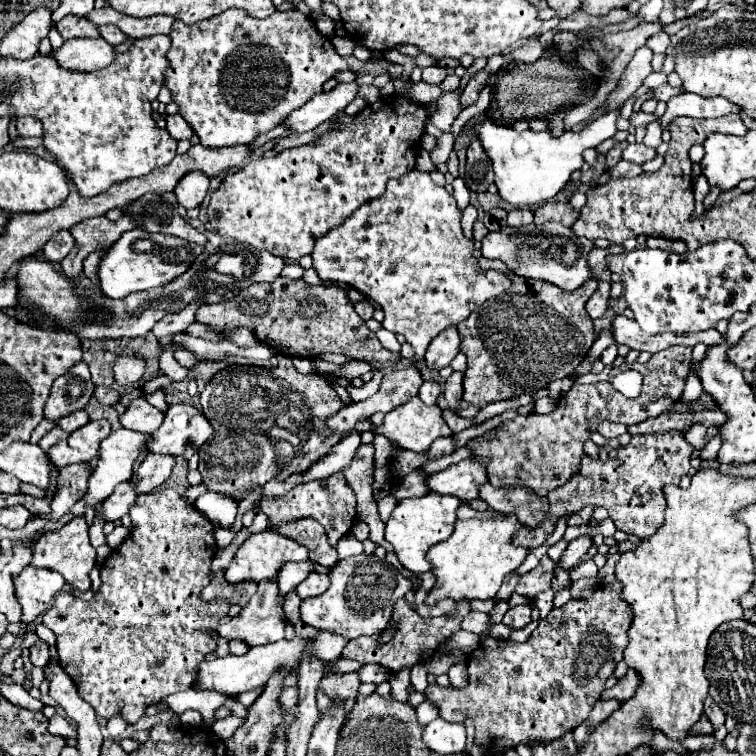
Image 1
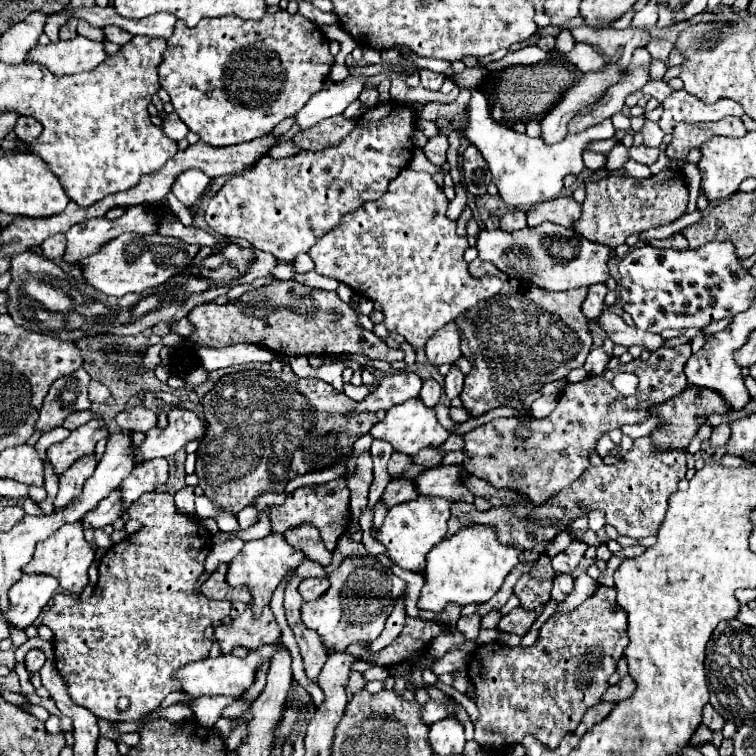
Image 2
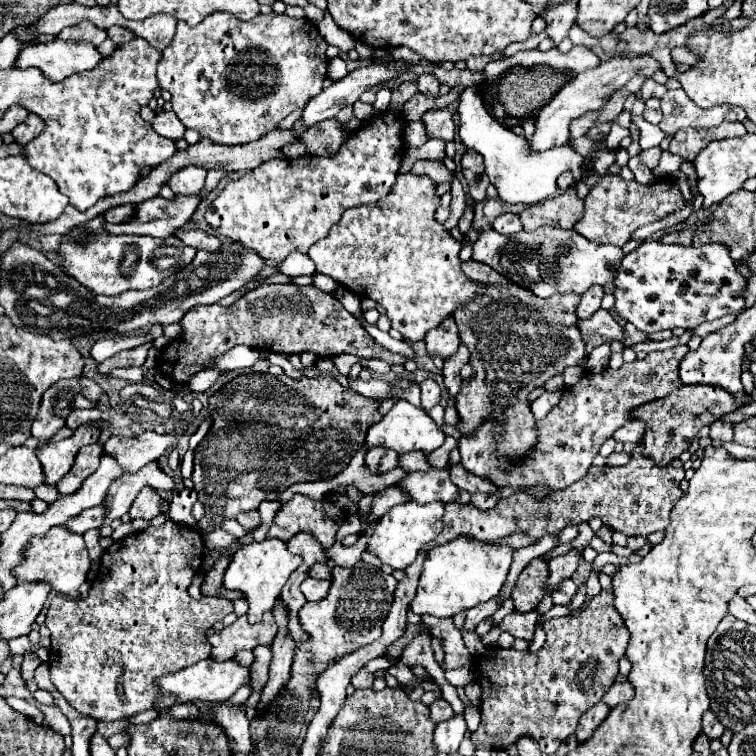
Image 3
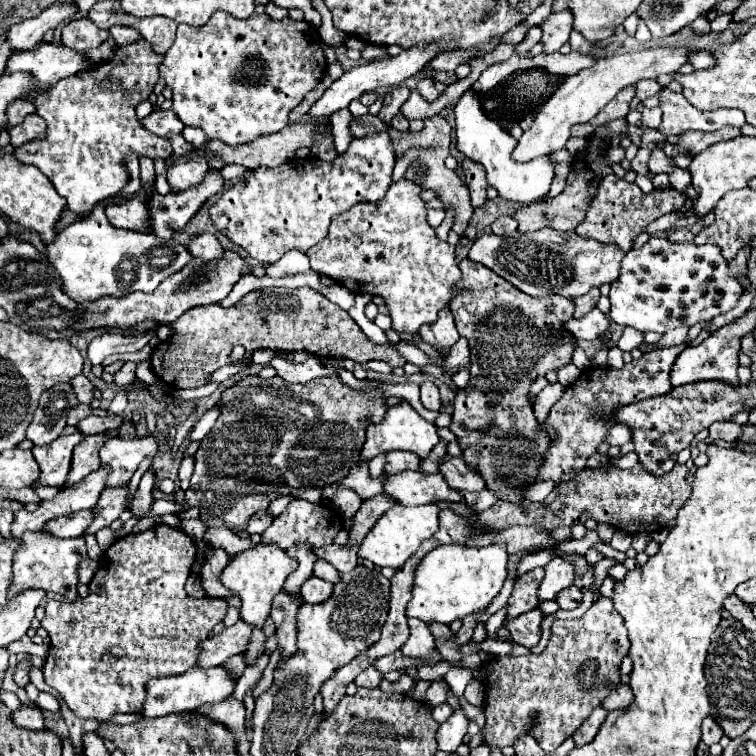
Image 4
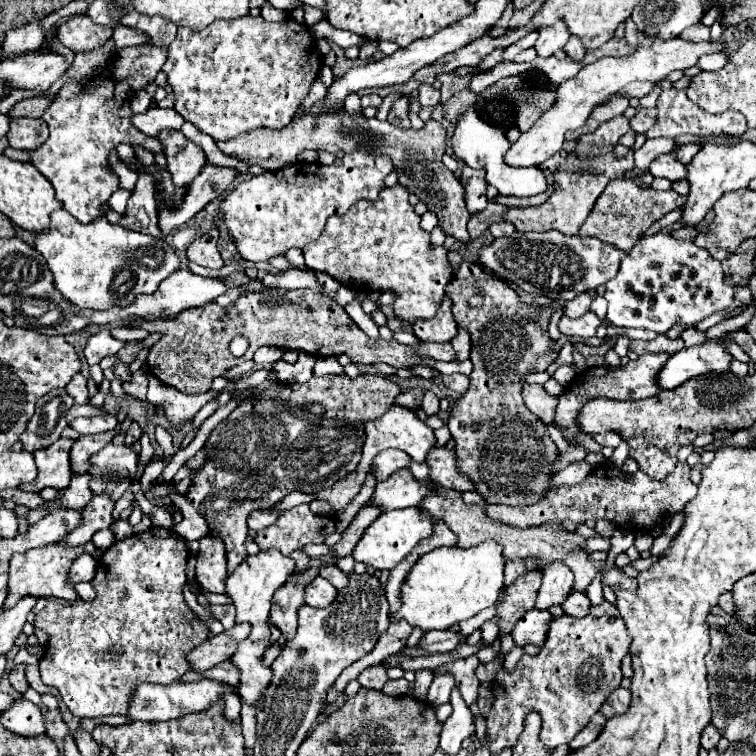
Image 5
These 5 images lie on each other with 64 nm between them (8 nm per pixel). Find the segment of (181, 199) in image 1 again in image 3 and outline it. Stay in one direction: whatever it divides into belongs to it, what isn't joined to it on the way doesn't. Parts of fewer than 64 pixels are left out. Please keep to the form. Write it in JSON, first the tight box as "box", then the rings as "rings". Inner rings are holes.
{"box":[168,168,206,194],"rings":[[[180,168],[180,172],[174,172],[168,178],[168,186],[174,194],[196,194],[204,188],[206,182],[206,168]]]}

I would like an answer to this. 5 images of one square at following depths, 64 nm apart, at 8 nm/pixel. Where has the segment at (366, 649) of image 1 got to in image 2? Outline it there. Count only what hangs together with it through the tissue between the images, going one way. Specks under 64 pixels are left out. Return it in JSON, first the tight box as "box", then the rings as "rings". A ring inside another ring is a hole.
{"box":[346,618,444,666],"rings":[[[406,618],[406,626],[402,630],[402,634],[384,650],[370,654],[366,650],[366,644],[350,644],[350,648],[346,652],[360,656],[366,662],[374,662],[378,666],[394,666],[404,662],[412,652],[422,652],[432,638],[436,638],[438,634],[444,632],[444,626],[440,622],[430,622],[430,620],[422,620],[422,618]]]}

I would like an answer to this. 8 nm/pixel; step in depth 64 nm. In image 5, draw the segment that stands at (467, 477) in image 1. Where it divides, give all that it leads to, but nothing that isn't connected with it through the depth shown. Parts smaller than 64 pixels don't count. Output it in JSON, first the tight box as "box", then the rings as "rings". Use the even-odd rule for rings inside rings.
{"box":[366,468,432,512],"rings":[[[402,468],[400,472],[394,472],[388,480],[376,484],[376,490],[366,506],[378,506],[384,512],[418,506],[430,490],[432,488],[426,482],[418,482],[408,470]]]}

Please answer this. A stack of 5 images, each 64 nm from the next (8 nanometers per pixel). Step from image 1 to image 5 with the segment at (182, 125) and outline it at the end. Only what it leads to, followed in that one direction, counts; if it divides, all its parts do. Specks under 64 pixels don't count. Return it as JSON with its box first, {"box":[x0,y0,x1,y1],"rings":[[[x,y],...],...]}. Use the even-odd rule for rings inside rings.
{"box":[132,106,184,136],"rings":[[[152,106],[144,114],[132,114],[132,124],[148,136],[158,136],[158,132],[164,128],[180,128],[184,124],[184,118],[174,108],[162,110],[158,106]]]}

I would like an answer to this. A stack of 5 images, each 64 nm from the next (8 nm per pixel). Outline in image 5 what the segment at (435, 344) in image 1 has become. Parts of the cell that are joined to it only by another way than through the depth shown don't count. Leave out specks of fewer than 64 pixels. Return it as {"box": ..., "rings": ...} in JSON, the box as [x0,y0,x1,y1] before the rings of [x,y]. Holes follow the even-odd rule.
{"box":[412,296,458,342],"rings":[[[444,296],[432,320],[416,320],[416,324],[412,324],[414,334],[424,342],[450,342],[458,332],[450,306],[452,306],[452,300]]]}

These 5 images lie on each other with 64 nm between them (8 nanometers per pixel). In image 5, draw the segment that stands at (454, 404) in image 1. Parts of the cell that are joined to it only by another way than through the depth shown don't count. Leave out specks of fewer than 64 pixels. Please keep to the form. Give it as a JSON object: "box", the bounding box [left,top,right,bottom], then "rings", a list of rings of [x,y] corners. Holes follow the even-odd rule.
{"box":[452,328,470,362],"rings":[[[458,328],[458,334],[452,338],[452,346],[456,350],[456,360],[458,362],[470,358],[470,336],[468,336],[468,330]]]}

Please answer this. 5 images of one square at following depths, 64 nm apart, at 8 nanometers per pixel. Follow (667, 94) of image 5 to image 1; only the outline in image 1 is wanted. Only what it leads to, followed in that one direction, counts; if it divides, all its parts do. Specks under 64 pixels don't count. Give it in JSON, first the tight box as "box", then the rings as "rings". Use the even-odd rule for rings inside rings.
{"box":[660,92,740,130],"rings":[[[680,92],[678,96],[670,98],[666,102],[666,112],[660,118],[662,128],[668,130],[668,124],[678,116],[690,116],[690,118],[720,118],[724,114],[740,112],[738,104],[732,104],[730,100],[724,100],[720,96],[716,98],[702,98],[690,92]]]}

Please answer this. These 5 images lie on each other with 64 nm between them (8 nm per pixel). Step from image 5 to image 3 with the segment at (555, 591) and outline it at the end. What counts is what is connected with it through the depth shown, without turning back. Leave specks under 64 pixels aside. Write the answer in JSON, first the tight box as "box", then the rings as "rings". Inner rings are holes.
{"box":[546,552,580,594],"rings":[[[568,552],[566,556],[558,556],[558,558],[552,558],[548,562],[548,570],[550,570],[550,576],[548,576],[548,584],[546,584],[546,592],[552,594],[554,588],[560,588],[560,584],[564,582],[564,578],[570,578],[576,568],[578,568],[578,560],[580,560],[580,554],[578,552]]]}

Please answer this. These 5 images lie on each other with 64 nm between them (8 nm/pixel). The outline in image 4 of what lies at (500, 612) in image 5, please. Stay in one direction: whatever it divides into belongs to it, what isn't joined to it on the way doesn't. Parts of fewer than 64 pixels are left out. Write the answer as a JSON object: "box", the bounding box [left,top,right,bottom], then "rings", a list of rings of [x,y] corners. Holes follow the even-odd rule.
{"box":[506,568,544,620],"rings":[[[536,568],[520,578],[516,578],[516,584],[514,584],[514,590],[508,598],[508,612],[506,612],[506,620],[512,620],[528,610],[534,610],[538,606],[538,586],[544,578],[544,568]]]}

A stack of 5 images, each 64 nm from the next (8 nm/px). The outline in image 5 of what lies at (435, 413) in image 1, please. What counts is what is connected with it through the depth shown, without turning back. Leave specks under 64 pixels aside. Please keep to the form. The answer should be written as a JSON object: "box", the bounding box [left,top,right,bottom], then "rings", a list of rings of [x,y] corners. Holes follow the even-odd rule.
{"box":[350,406,436,478],"rings":[[[392,406],[388,408],[388,412],[384,412],[380,418],[376,420],[370,420],[368,424],[364,424],[364,432],[366,432],[366,442],[364,442],[364,450],[362,450],[362,460],[358,464],[358,470],[350,474],[350,478],[356,478],[360,474],[366,474],[372,458],[382,452],[382,450],[388,450],[388,448],[396,448],[396,450],[402,450],[406,452],[412,460],[416,462],[424,462],[426,460],[426,452],[436,446],[436,438],[434,438],[434,432],[432,428],[428,428],[412,410],[404,408],[404,406]]]}

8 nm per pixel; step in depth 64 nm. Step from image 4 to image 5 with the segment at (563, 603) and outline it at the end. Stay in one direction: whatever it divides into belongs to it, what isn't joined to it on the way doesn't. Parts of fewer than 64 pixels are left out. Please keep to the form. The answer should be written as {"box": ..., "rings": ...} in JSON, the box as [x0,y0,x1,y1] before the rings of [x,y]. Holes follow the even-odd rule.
{"box":[562,592,592,618],"rings":[[[570,592],[568,600],[562,604],[562,608],[564,608],[564,612],[566,612],[568,616],[574,616],[574,618],[584,618],[584,616],[590,612],[592,604],[590,604],[590,600],[588,600],[588,596],[586,596],[586,594],[580,594],[580,592]]]}

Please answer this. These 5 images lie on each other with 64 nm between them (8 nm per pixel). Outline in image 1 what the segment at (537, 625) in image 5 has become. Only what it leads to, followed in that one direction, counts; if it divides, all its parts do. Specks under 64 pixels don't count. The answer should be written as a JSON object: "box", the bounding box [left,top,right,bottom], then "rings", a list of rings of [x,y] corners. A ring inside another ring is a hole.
{"box":[502,604,532,630],"rings":[[[522,604],[522,606],[516,606],[516,608],[510,608],[504,618],[502,618],[502,624],[510,626],[512,630],[520,630],[524,626],[528,626],[532,620],[532,606],[530,604]]]}

